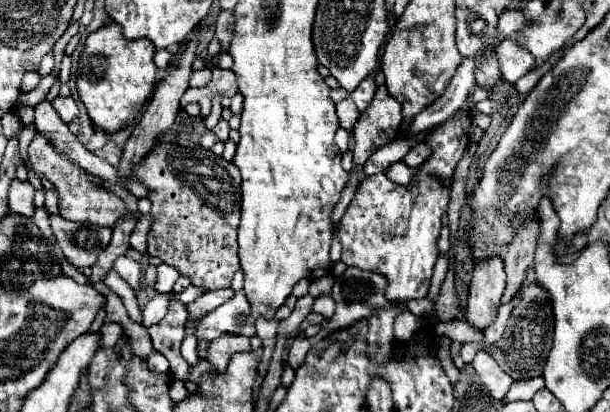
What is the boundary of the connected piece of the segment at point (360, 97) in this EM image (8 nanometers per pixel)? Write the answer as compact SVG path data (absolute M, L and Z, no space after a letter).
M380 70L364 79L364 81L362 81L360 85L350 94L360 113L365 111L374 96L376 91L374 78L379 72Z

